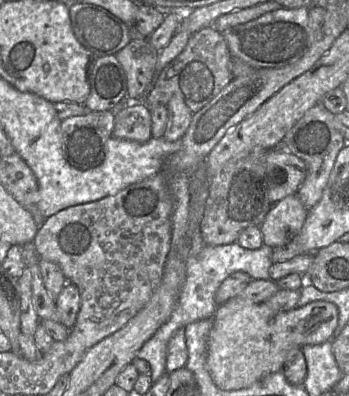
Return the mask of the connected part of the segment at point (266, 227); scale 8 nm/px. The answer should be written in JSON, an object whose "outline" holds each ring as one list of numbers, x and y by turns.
{"outline":[[297,193,273,204,260,225,263,244,275,249,297,237,304,225,307,210]]}

